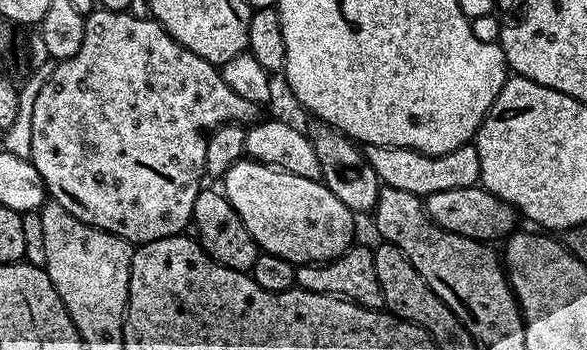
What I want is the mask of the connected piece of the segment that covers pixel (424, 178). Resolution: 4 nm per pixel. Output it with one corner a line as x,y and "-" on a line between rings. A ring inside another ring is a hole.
477,144
461,145
456,151
432,157
418,153
415,149
401,149
395,145
368,145
364,149
372,171
376,171
379,182
399,191
415,193
428,198
436,191
452,191
460,187
475,187
480,181
480,155

